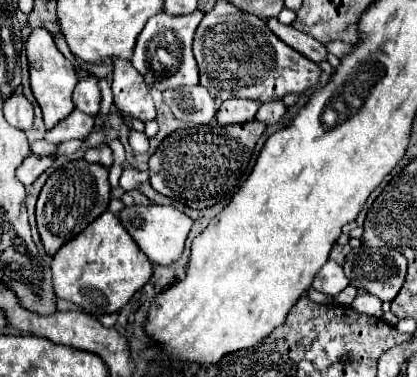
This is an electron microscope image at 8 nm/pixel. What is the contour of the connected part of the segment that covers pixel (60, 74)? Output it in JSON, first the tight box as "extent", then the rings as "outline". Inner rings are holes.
{"extent":[27,27,77,129],"outline":[[[37,27],[31,31],[27,39],[27,61],[29,61],[29,79],[31,79],[31,91],[43,111],[45,127],[51,129],[55,123],[65,119],[75,107],[71,101],[71,93],[77,83],[77,75],[73,71],[73,65],[69,59],[63,57],[63,53],[55,47],[51,33],[45,27]]]}

